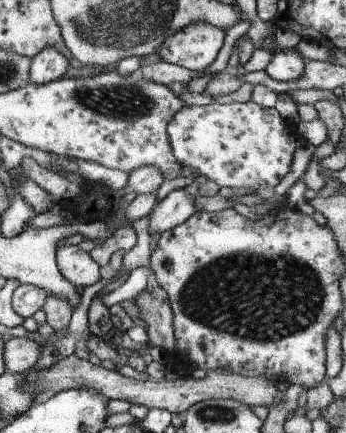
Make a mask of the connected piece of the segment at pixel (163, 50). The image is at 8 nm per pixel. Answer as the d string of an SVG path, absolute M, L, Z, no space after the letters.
M206 22L188 24L157 47L159 61L197 73L205 71L217 57L223 36L223 30Z

